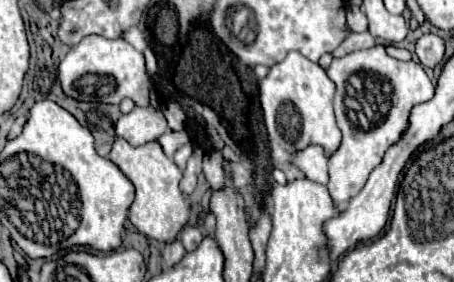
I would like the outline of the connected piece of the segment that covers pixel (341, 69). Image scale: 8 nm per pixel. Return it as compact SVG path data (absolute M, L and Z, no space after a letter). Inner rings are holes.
M384 45L334 59L326 73L336 83L334 111L342 131L342 145L328 163L330 181L326 187L332 201L342 205L352 199L352 195L358 195L372 169L382 163L386 151L406 133L412 107L434 97L434 85L420 63L392 59Z

